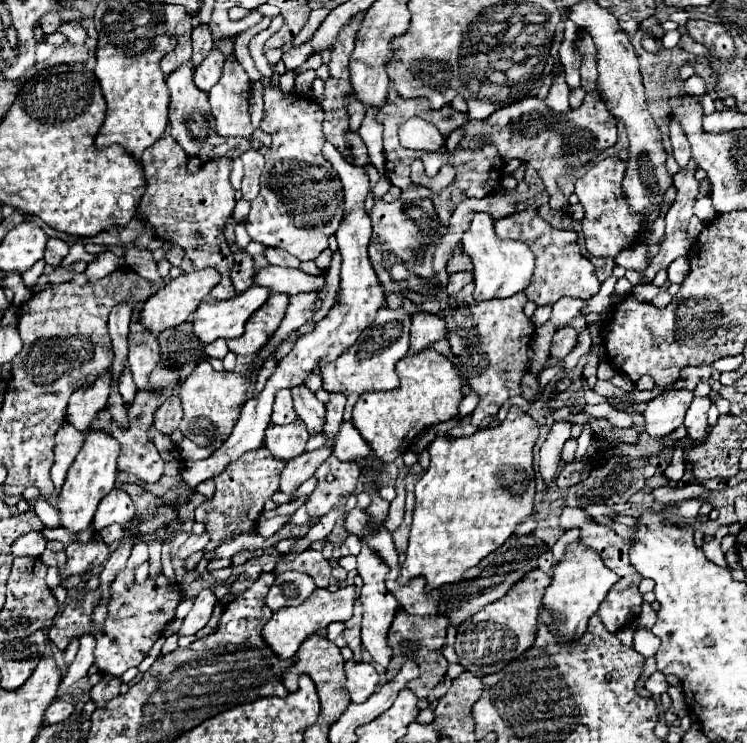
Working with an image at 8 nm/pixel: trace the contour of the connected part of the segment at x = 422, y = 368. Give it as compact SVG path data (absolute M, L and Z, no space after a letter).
M433 348L401 358L397 362L397 374L401 378L397 390L365 392L353 408L353 424L375 450L375 456L383 462L393 462L397 456L407 452L415 438L431 424L451 420L459 412L459 402L463 398L463 384L455 364Z

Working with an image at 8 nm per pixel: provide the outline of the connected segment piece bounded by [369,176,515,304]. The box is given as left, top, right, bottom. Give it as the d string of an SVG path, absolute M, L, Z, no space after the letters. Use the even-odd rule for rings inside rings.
M383 176L379 182L373 186L373 210L371 210L371 220L373 220L373 238L369 242L369 260L373 264L373 270L383 286L385 292L399 292L407 300L421 304L429 300L443 302L447 300L445 284L449 274L445 272L445 264L455 250L455 246L461 240L463 230L467 230L467 222L471 220L473 212L487 212L495 220L505 218L515 212L515 200L499 194L499 196L485 196L481 200L463 200L453 216L449 226L441 224L439 216L435 214L433 206L421 204L421 200L407 202L407 200L395 200L395 202L383 202L383 194L389 190L389 180ZM407 214L421 214L421 226L415 224L415 220L407 218ZM387 258L387 266L385 266Z

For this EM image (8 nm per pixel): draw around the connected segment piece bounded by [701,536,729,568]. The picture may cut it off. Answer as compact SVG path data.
M713 536L713 540L705 542L701 548L703 548L703 552L707 554L707 558L709 558L711 562L715 562L717 566L721 566L721 568L729 566L727 560L725 560L725 554L723 554L723 550L721 550L721 540L715 542L715 536Z

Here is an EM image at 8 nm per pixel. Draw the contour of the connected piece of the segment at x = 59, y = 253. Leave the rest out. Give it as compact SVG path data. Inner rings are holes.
M51 238L47 242L47 250L45 250L45 262L51 266L59 266L61 260L69 254L69 246L67 242L59 240L59 238Z

